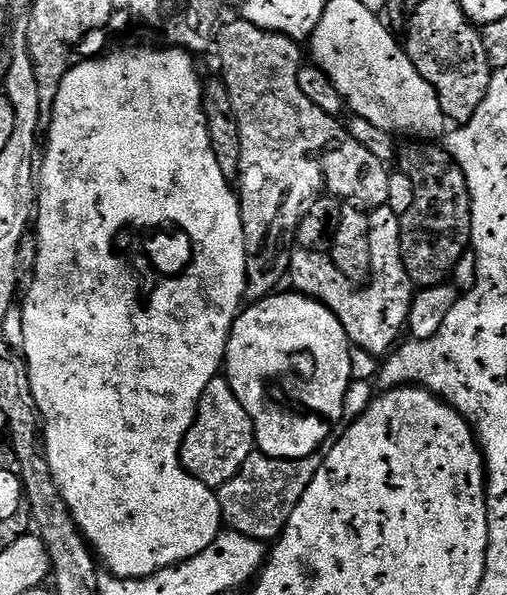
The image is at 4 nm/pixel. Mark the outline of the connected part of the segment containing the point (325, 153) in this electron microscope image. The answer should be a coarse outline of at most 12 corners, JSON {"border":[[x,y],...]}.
{"border":[[218,31],[249,300],[277,290],[296,178],[387,204],[390,171],[302,89],[297,40]]}

